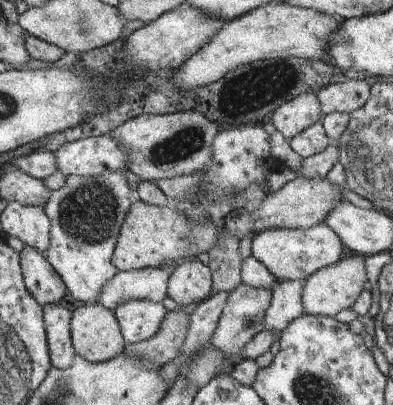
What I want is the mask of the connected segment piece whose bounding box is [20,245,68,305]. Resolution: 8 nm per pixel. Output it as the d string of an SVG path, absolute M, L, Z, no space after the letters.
M27 245L20 255L27 290L39 303L59 303L68 293L67 286L46 256Z

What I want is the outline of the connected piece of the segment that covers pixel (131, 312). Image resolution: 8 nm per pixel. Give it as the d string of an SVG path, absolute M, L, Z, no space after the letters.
M136 300L123 303L114 314L126 343L138 343L159 333L166 318L166 308L162 303Z

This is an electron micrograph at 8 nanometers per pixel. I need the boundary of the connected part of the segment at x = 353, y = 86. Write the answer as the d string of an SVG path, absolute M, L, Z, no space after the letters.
M363 79L333 83L317 93L323 116L335 111L352 113L370 99L371 86Z

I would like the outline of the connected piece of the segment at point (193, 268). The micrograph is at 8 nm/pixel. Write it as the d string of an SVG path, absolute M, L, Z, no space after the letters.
M189 260L180 262L171 273L167 290L170 298L182 306L208 299L212 292L211 268L202 262Z

